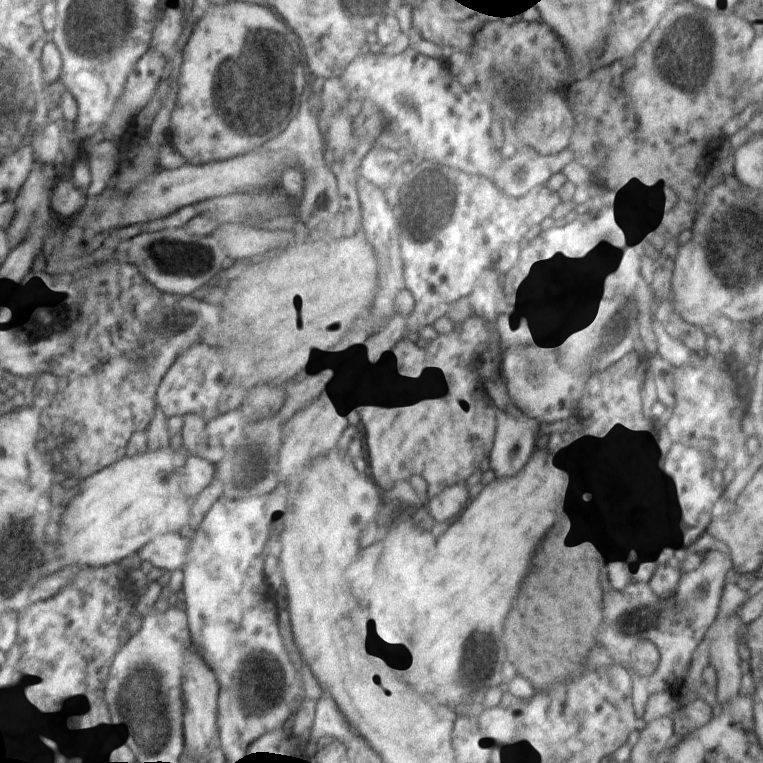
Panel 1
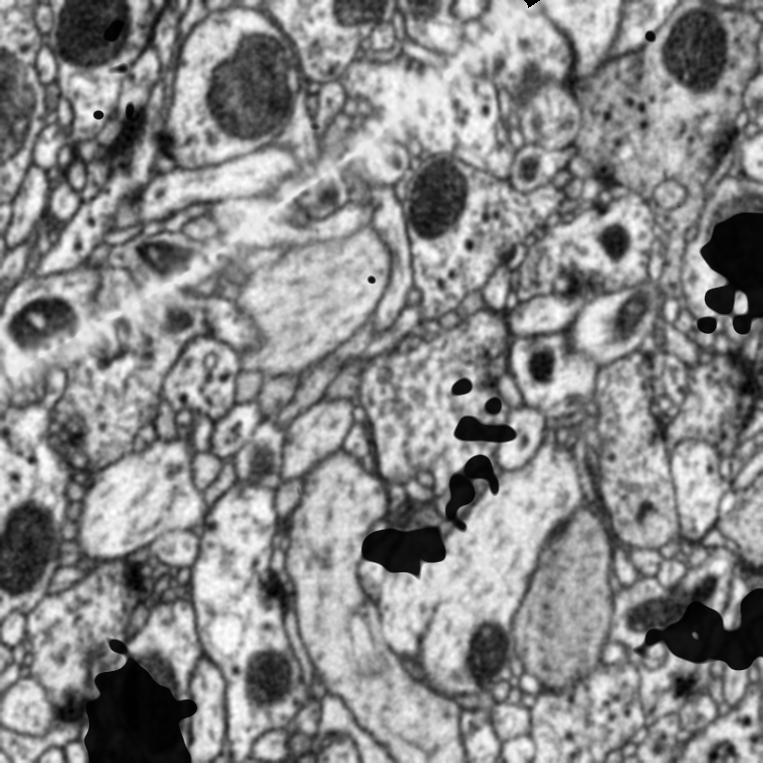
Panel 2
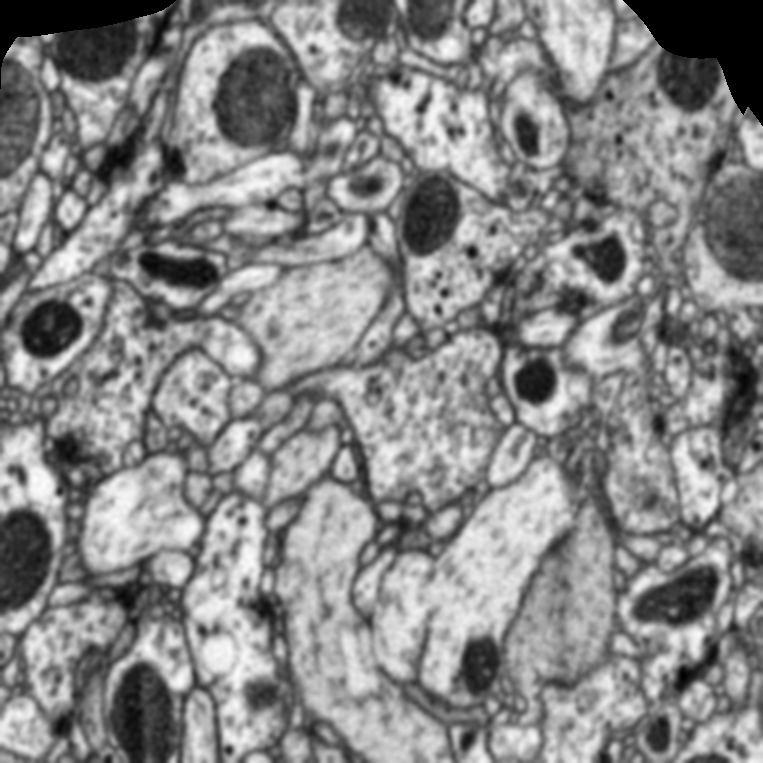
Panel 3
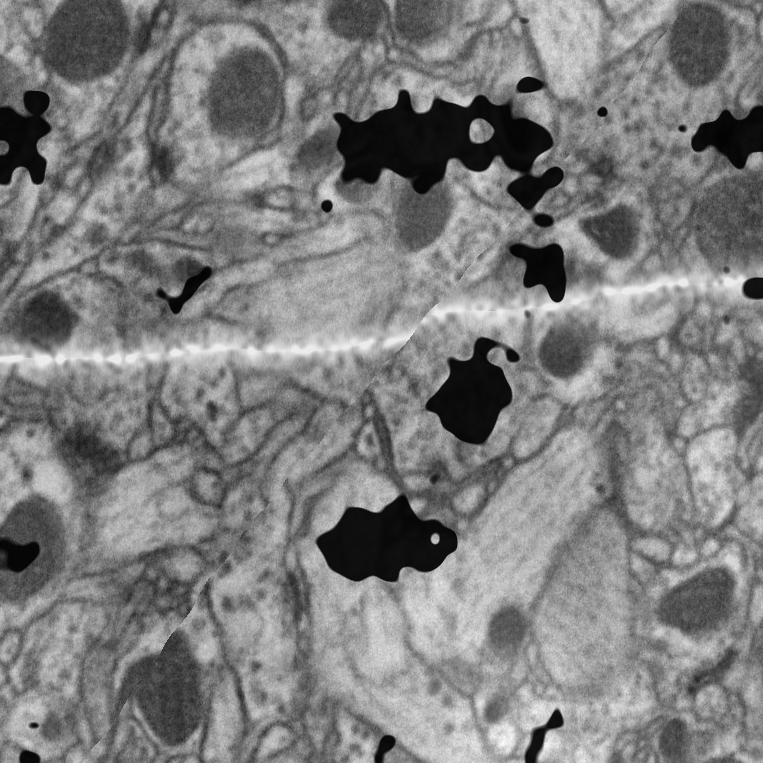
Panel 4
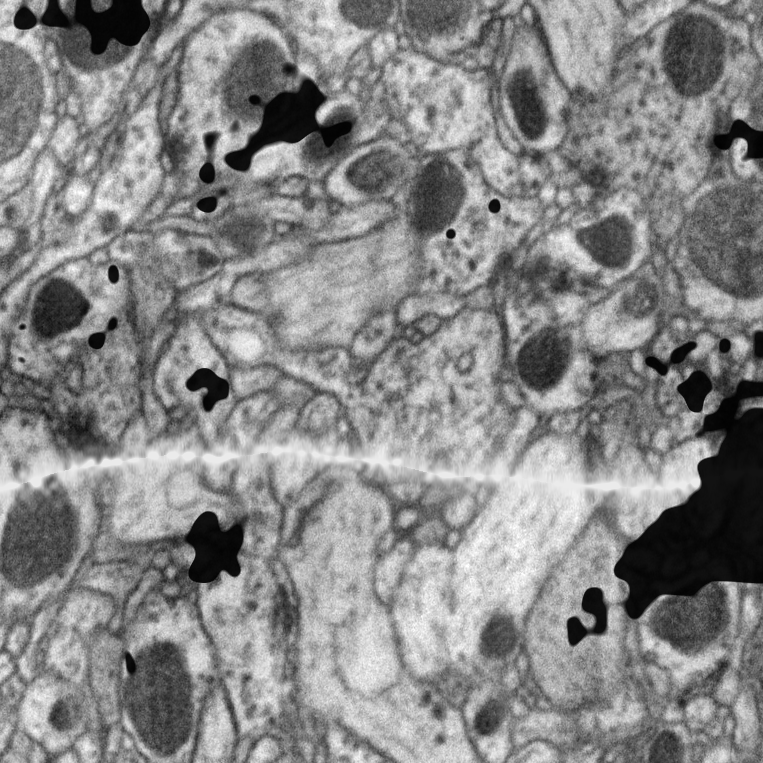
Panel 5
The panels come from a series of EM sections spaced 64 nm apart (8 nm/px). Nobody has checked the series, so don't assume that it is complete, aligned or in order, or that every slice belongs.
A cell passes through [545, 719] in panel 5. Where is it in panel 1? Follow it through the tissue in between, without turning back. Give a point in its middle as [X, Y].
[497, 726]

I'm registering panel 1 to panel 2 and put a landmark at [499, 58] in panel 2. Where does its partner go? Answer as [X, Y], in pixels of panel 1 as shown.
[494, 64]

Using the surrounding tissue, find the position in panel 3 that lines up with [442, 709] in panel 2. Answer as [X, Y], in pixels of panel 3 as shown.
[431, 728]

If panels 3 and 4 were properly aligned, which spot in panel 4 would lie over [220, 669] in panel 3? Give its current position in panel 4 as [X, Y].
[243, 642]

